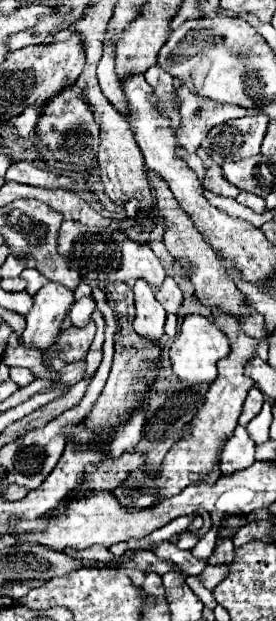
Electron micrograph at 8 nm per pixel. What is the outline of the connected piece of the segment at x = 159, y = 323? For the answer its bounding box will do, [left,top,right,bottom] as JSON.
[134,280,166,346]

